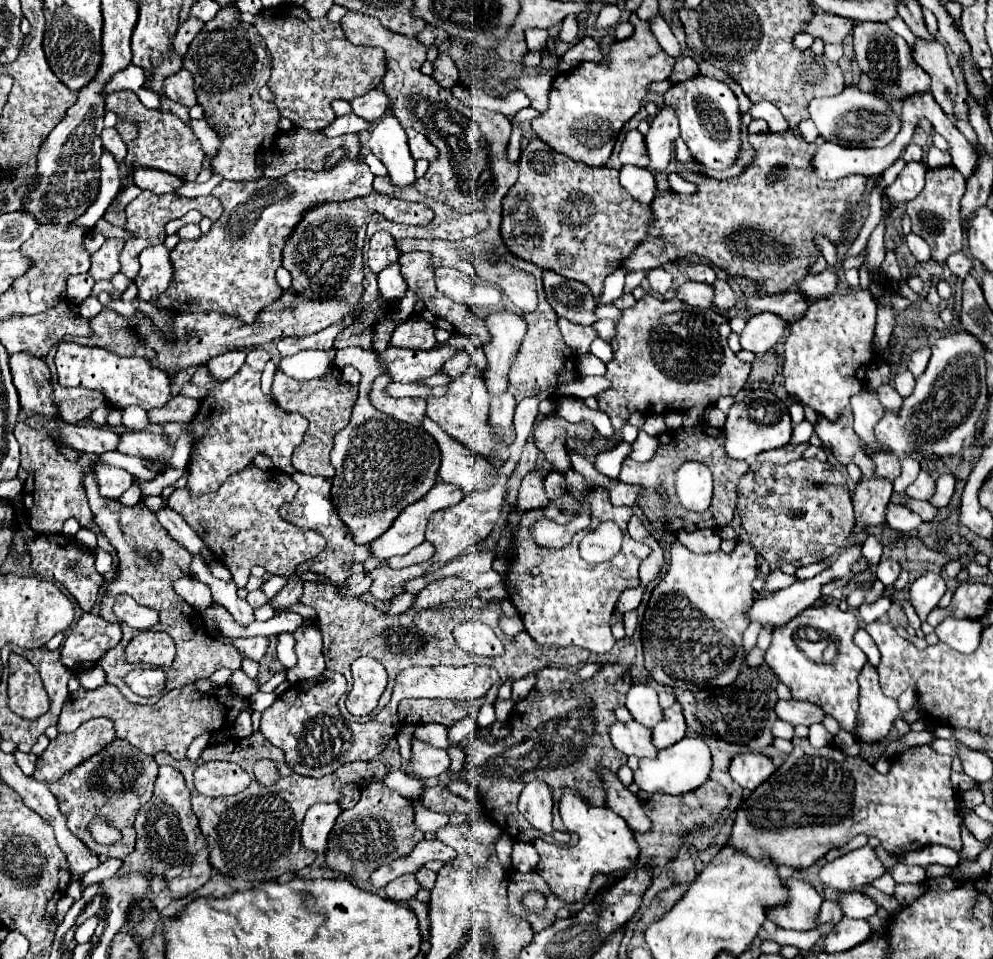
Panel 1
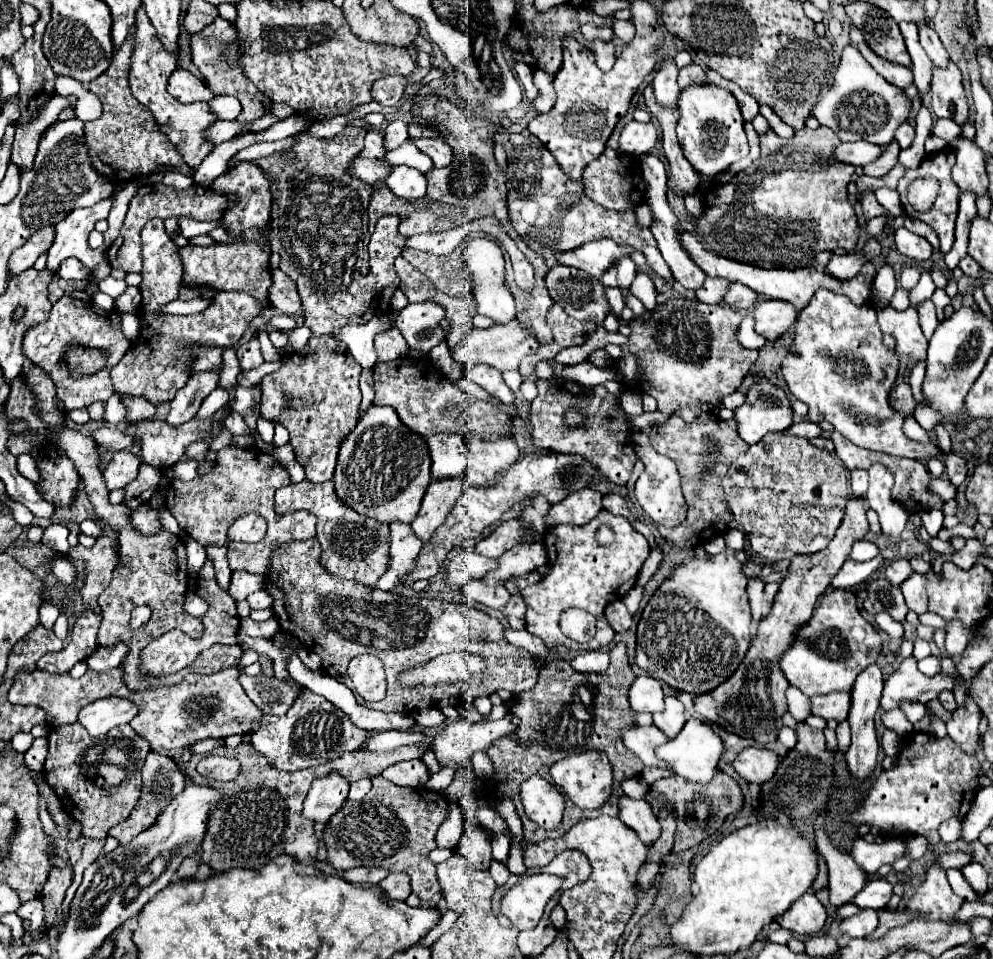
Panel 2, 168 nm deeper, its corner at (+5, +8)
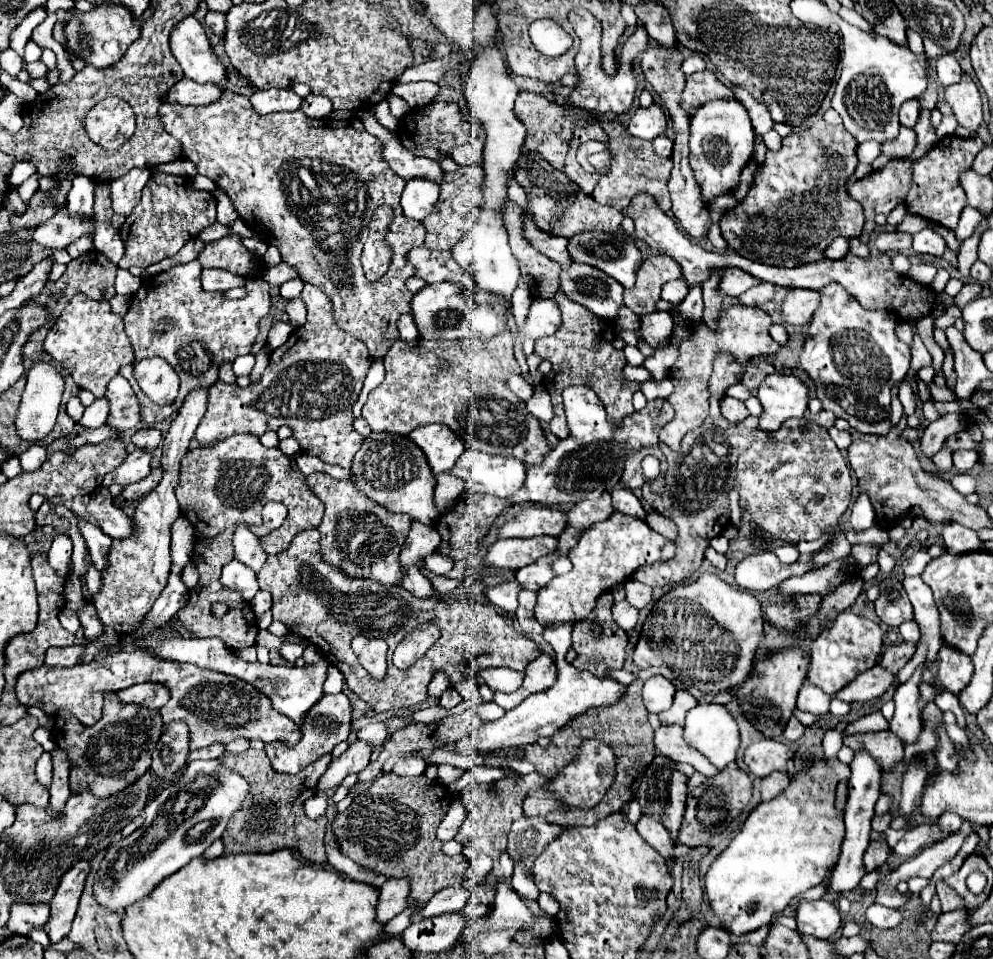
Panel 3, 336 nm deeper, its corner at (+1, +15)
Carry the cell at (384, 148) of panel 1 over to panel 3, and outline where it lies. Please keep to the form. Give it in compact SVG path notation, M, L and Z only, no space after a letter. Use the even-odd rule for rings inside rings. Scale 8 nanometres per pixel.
M410 179L406 181L400 203L406 217L422 223L434 211L438 197L440 197L440 187L436 183L426 179Z

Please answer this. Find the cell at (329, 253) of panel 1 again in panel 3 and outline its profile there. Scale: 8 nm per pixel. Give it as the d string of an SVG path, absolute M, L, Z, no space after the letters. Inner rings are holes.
M228 89L222 93L220 101L208 107L184 107L162 101L160 119L166 131L182 143L184 157L196 163L198 173L210 177L228 193L240 219L248 223L250 229L254 219L254 231L258 237L268 245L276 245L282 253L282 261L294 267L304 283L320 287L332 299L336 323L346 333L364 341L374 359L382 359L398 339L396 321L402 313L410 311L410 297L414 297L406 287L406 279L414 275L414 267L406 261L406 253L424 245L426 229L422 223L404 215L400 195L406 183L386 165L378 137L370 135L358 117L350 117L346 121L310 119L302 111L258 115L248 97ZM382 203L396 207L394 221L388 231L394 255L386 275L370 285L364 277L360 255L368 237L372 211Z

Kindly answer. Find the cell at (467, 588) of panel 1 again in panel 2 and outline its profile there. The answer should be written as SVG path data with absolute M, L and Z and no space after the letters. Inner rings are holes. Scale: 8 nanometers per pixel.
M464 550L462 554L458 554L454 560L450 560L446 564L444 582L446 582L446 586L462 588L462 584L466 584L474 578L484 578L486 572L490 572L494 568L496 568L494 560L488 560L484 556L478 556L476 552Z

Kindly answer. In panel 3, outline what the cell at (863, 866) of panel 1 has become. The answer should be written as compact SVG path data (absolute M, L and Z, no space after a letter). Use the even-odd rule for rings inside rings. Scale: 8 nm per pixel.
M924 823L908 831L904 839L900 839L898 845L894 847L894 853L900 857L912 857L912 855L918 855L926 845L938 843L942 839L944 839L944 833L940 831L938 823Z

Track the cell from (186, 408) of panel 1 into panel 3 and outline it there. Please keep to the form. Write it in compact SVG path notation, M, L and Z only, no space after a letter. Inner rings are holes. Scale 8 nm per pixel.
M116 375L108 387L104 397L110 403L110 417L108 417L108 425L116 427L116 429L132 429L140 423L140 409L138 409L138 397L132 391L130 383L122 377Z

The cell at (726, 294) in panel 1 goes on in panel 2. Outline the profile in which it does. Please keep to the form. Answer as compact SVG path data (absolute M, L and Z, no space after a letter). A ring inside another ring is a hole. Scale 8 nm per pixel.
M732 282L726 296L724 296L724 304L736 308L736 310L746 310L752 308L756 302L758 294L746 286L742 286L740 282Z

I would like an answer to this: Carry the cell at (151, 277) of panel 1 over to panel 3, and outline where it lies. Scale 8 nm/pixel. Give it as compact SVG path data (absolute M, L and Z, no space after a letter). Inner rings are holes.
M190 261L186 265L172 267L164 273L152 275L142 281L142 287L130 301L130 311L124 317L126 335L134 347L136 359L144 357L162 357L166 359L180 377L180 395L168 407L160 407L150 399L144 399L142 389L138 387L132 367L126 365L120 369L120 375L126 377L140 401L140 419L146 425L156 421L164 421L170 415L178 413L186 395L194 389L208 389L218 381L218 369L222 363L232 363L238 355L250 353L256 335L258 323L268 315L270 309L270 293L268 283L264 279L248 279L246 281L248 295L244 299L226 299L222 293L206 293L200 285L200 263ZM160 321L172 321L166 331L156 333L154 327Z

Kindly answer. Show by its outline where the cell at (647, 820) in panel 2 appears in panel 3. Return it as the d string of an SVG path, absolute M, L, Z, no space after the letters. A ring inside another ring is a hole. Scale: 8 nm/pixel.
M642 817L636 825L638 833L642 835L642 839L652 845L664 859L672 857L672 849L674 849L674 841L670 837L670 833L662 827L662 823L650 819L650 817Z

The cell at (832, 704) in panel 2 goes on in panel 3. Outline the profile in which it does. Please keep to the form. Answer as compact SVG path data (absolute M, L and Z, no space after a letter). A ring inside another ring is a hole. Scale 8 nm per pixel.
M876 665L860 673L850 685L846 685L840 693L836 693L836 697L846 703L876 699L894 683L894 677L896 677L894 673L886 673L880 665Z

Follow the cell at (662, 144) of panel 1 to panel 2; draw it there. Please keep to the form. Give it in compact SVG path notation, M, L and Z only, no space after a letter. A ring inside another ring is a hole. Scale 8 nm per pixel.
M668 58L654 74L652 88L654 88L656 100L662 108L674 108L678 104L680 88L676 84L676 76L678 76L678 68L672 58Z

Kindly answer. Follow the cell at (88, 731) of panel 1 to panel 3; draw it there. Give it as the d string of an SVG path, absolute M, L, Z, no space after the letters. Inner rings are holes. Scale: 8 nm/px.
M140 683L140 685L132 685L128 689L118 691L118 697L126 703L136 703L136 705L144 705L150 709L160 709L162 705L168 703L170 699L170 691L162 685L162 683Z

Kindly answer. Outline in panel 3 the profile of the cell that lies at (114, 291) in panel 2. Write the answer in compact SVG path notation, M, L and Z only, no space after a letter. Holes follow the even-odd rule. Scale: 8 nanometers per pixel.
M120 269L118 275L116 275L116 293L122 293L122 295L134 295L140 287L140 279L134 277L130 271L124 271Z

